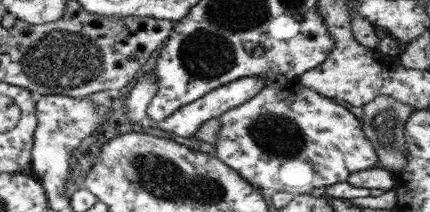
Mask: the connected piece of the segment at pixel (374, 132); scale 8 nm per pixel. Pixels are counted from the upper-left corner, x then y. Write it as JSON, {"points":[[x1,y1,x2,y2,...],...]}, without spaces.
{"points":[[389,95,376,97,375,100,363,105,362,109,364,111,364,117,361,120,362,129,367,139,373,143,377,164,380,168,390,170,394,174,398,173,407,162,403,127,414,109]]}

